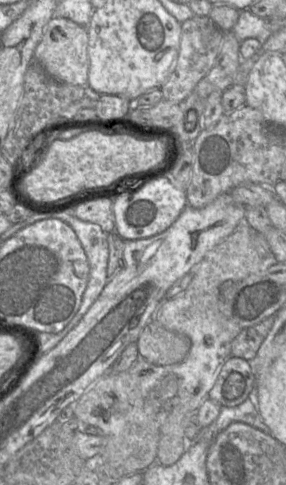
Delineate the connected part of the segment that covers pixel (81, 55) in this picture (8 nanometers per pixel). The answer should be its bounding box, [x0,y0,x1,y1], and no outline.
[33,16,89,86]

